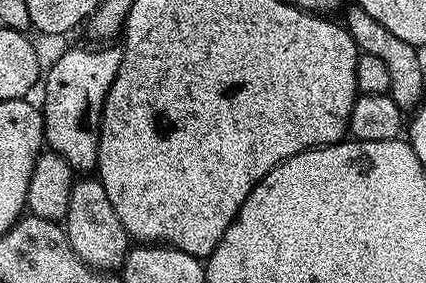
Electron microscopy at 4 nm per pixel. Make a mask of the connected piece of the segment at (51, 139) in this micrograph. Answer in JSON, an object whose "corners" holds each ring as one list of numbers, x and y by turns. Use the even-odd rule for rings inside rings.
{"corners":[[91,46,95,47,71,47,64,55,57,56,55,64,48,71,46,68,41,83,41,114,46,146,56,151,75,173,91,173,98,168,103,106,123,60,123,52,118,46]]}

